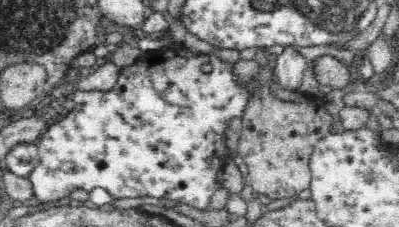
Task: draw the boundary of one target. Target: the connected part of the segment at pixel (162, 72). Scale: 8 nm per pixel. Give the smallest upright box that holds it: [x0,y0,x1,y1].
[28,47,261,209]

